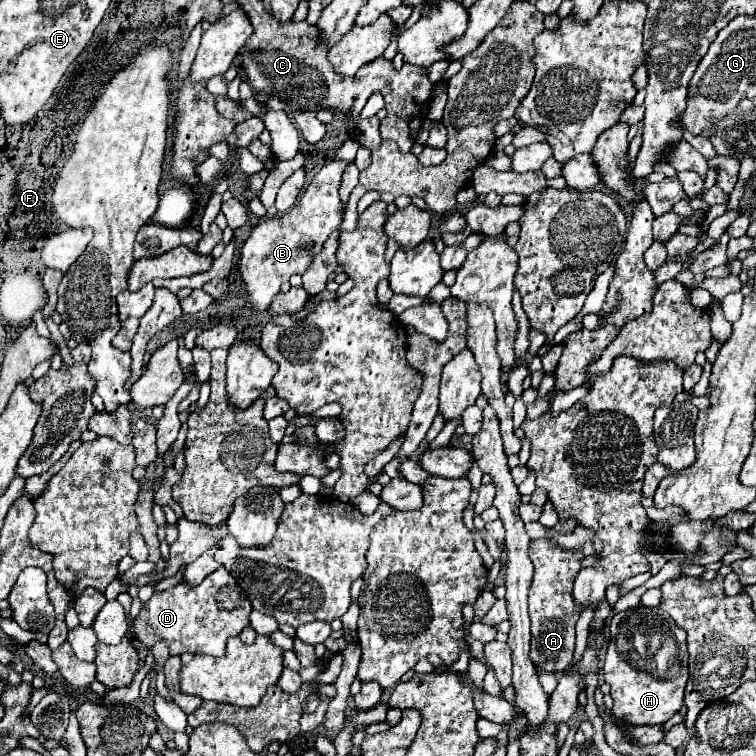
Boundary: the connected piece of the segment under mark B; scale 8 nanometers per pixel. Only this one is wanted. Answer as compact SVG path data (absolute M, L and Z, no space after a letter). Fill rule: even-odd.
M334 160L328 166L324 166L314 176L308 190L298 198L296 206L288 214L262 220L254 228L252 236L246 240L240 258L240 272L256 312L268 310L272 298L280 292L280 286L288 282L290 276L296 272L304 274L308 262L312 262L312 256L320 252L320 246L328 240L332 230L340 228L342 206L338 190L346 166L348 166L346 160Z

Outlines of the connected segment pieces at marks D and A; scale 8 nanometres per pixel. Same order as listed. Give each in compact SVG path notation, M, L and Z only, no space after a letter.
M218 568L212 572L200 586L188 588L176 584L170 590L152 594L146 608L140 610L140 616L134 620L134 630L138 642L152 648L158 640L166 640L170 646L170 654L224 654L226 640L230 636L238 636L248 626L248 614L252 612L252 604L238 582L230 576L226 568Z
M540 538L530 542L530 558L534 564L534 578L530 586L530 656L536 666L556 674L570 666L574 654L574 626L580 618L580 606L574 602L572 586L582 570L584 554L582 550L562 550L552 540Z

